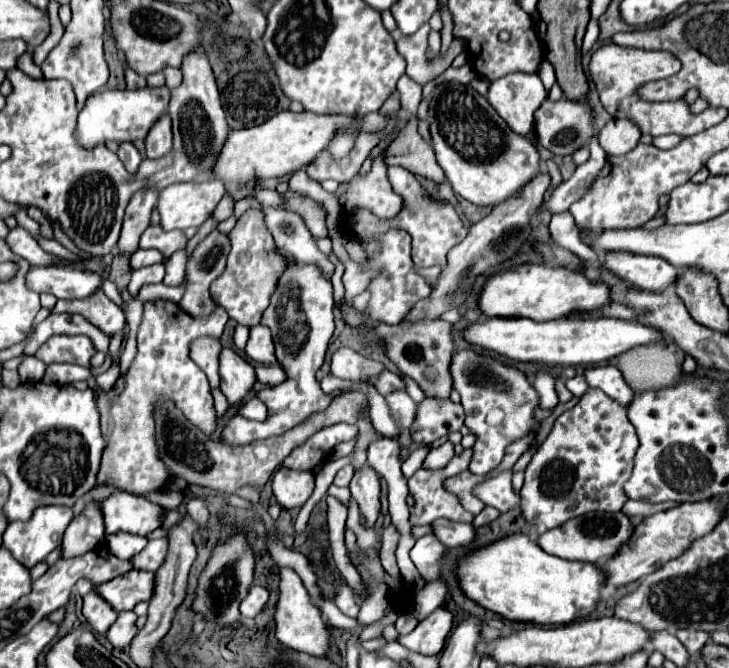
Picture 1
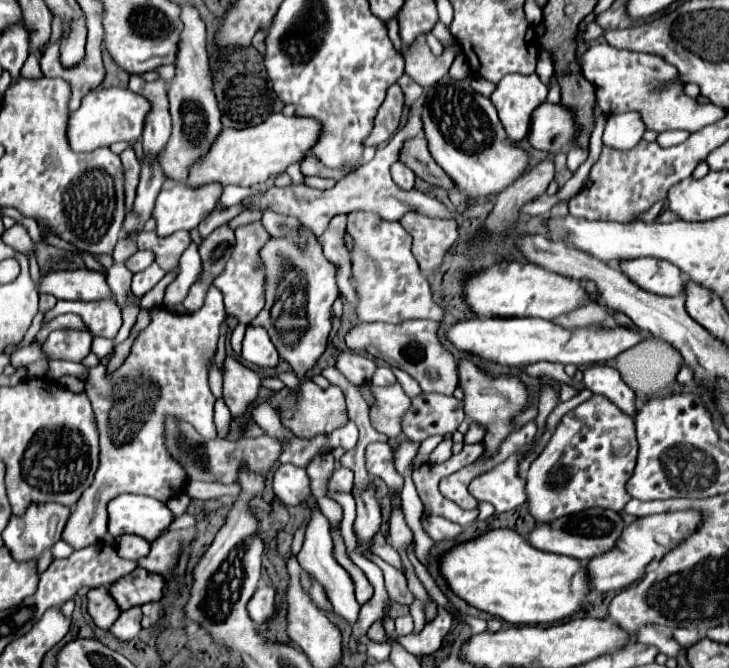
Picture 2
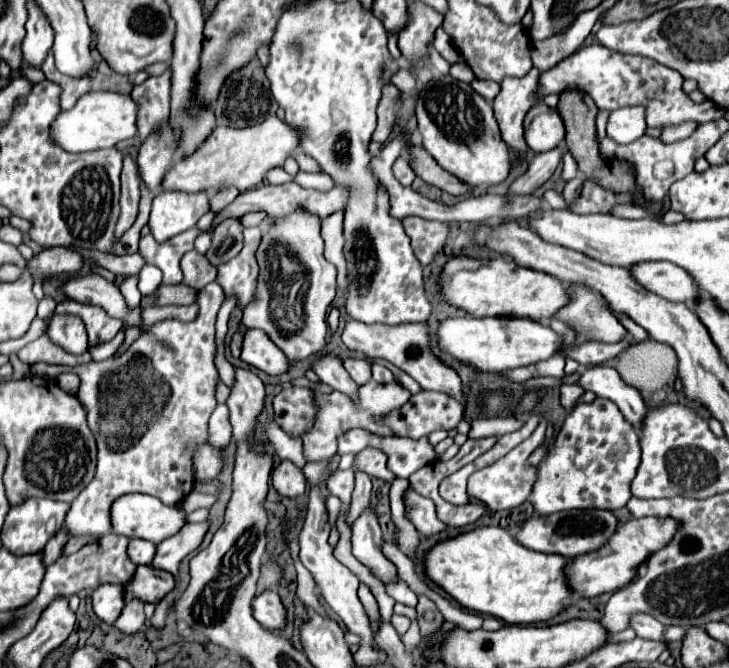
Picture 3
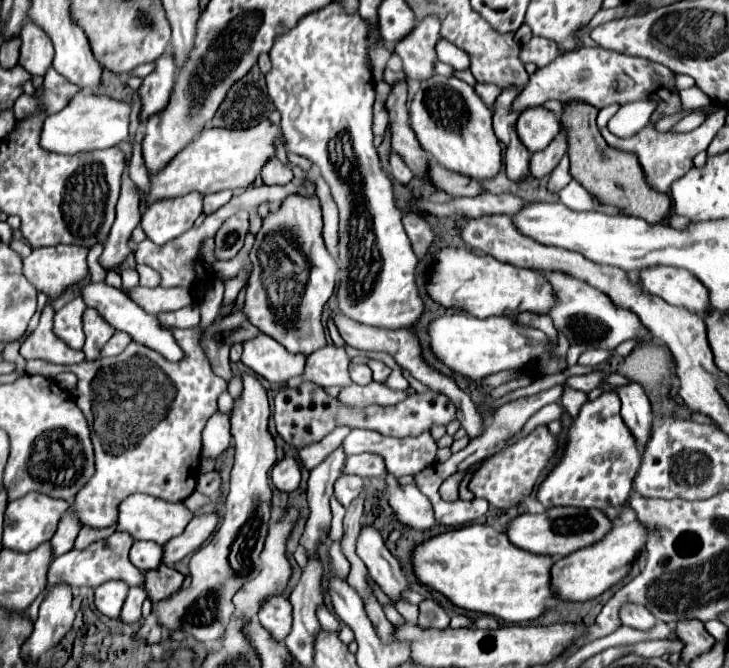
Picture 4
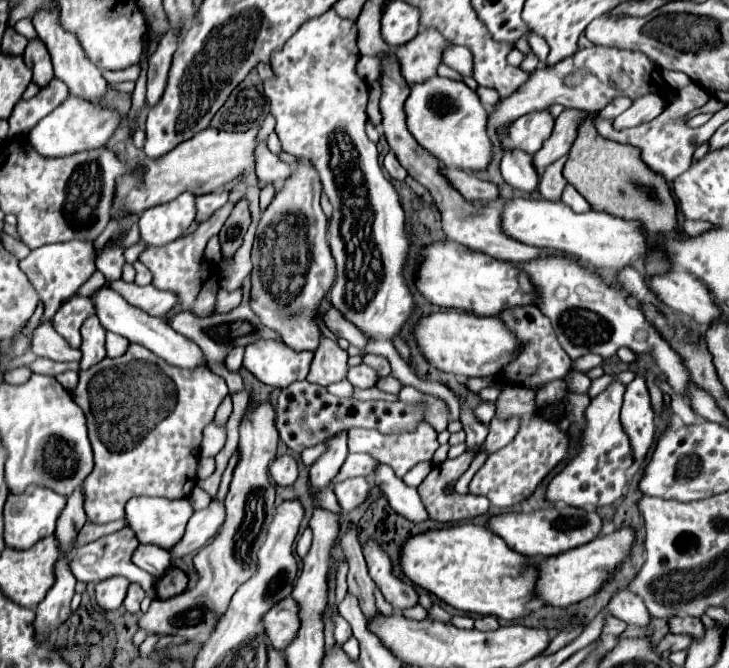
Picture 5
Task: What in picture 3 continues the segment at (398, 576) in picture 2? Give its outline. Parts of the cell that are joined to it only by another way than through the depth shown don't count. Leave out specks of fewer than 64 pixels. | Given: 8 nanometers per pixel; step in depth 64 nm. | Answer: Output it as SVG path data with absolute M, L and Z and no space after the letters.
M402 580L385 585L386 592L395 600L411 607L416 607L418 603L417 595Z

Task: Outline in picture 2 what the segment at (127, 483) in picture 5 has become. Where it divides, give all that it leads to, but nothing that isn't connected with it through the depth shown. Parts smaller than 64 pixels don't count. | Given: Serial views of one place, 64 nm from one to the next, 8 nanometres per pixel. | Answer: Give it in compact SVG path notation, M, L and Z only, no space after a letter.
M212 284L206 292L204 306L196 314L188 314L188 318L164 309L166 308L161 306L151 310L150 326L142 330L140 336L134 340L130 354L126 356L124 364L118 370L108 372L104 364L98 364L94 368L88 368L86 372L84 394L92 404L94 420L100 436L100 466L94 476L94 482L76 502L76 508L72 510L62 532L62 540L66 540L74 550L82 550L90 544L96 544L108 534L106 506L114 496L122 492L136 492L136 494L152 496L160 502L168 502L172 496L184 492L188 484L188 474L182 468L182 464L176 462L172 454L166 450L166 434L164 434L166 418L172 416L182 422L188 422L200 434L206 434L204 438L214 438L216 430L214 430L212 414L214 414L216 398L208 386L208 368L210 368L210 358L216 352L220 322L226 318L222 292Z

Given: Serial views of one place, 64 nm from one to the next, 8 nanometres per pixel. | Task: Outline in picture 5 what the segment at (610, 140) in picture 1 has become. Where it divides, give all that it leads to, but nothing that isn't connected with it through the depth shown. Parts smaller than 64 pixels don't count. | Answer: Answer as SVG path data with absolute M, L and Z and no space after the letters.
M658 94L640 96L638 100L634 100L634 104L626 112L622 112L620 116L614 118L614 126L618 130L622 130L622 128L634 128L638 124L650 122L656 116L660 116L666 106L668 106L668 102L664 96L658 96Z

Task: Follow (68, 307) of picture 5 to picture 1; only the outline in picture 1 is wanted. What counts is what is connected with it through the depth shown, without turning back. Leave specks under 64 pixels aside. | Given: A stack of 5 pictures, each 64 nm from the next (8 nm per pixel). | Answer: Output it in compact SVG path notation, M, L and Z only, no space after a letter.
M52 336L46 340L38 352L36 358L40 358L46 364L52 362L70 362L70 364L80 364L90 368L90 358L94 354L94 344L88 336Z

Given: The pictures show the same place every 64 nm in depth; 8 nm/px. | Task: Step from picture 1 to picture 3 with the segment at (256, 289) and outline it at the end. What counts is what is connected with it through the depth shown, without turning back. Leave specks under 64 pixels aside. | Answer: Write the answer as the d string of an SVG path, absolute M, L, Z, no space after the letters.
M246 228L244 230L244 248L230 262L218 266L216 282L222 284L226 296L234 294L238 304L244 308L254 294L254 284L258 278L258 264L254 260L254 252L258 248L258 240L262 238L262 230Z

